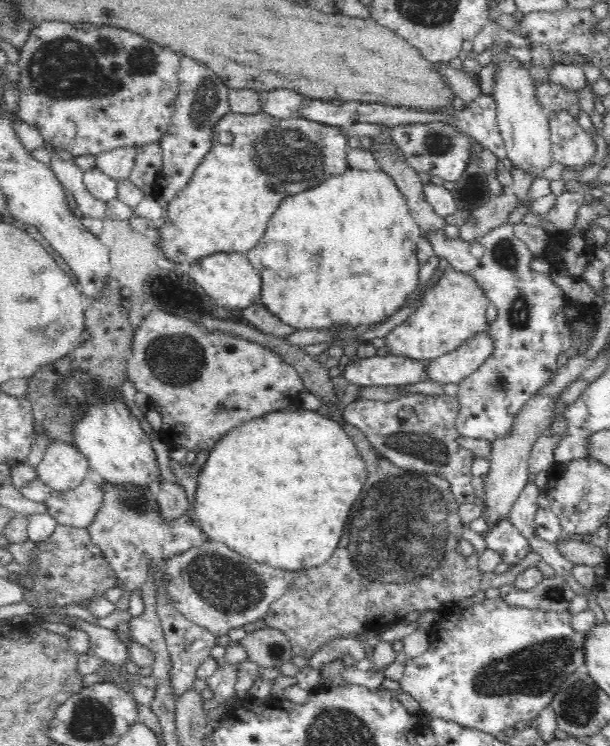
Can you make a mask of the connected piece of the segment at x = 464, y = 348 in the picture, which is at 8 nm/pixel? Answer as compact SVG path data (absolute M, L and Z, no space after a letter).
M487 331L480 332L454 351L427 361L425 380L436 384L459 383L490 356L492 349Z

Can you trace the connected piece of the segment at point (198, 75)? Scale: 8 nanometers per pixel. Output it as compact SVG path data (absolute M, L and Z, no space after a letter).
M177 53L179 91L172 122L158 142L163 149L163 164L157 178L157 194L160 204L167 205L176 198L176 193L192 178L196 166L202 162L212 146L211 128L229 110L230 88L210 67L196 59Z

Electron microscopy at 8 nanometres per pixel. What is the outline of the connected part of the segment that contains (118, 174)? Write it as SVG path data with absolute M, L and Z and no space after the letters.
M116 148L96 158L96 168L116 180L128 179L137 159L137 148Z

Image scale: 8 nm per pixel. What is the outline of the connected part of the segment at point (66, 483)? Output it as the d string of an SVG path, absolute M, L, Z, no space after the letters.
M53 440L37 466L38 478L51 489L65 491L76 488L86 478L88 459L73 443Z

